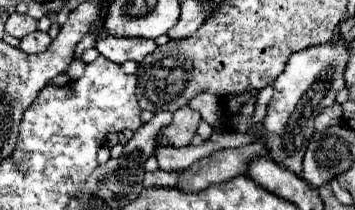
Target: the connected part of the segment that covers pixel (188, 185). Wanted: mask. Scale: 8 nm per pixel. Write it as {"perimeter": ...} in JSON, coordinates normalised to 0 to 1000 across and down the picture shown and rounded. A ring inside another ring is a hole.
{"perimeter":[[[715,676],[659,714],[597,724],[592,743],[546,771],[535,800],[507,819],[507,867],[496,876],[496,895],[518,914],[552,914],[586,895],[592,876],[637,867],[659,838],[687,829],[699,771],[715,743],[755,743],[755,714],[738,676]]]}

